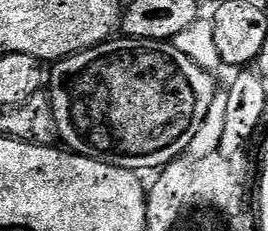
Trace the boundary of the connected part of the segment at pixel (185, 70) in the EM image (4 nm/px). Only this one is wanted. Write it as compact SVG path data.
M124 36L114 37L107 42L101 42L98 46L91 47L70 58L63 58L59 62L52 63L51 73L47 78L47 93L51 100L51 108L55 112L55 124L57 125L58 139L72 153L83 154L87 158L98 158L101 162L109 162L112 166L118 166L124 170L142 172L141 170L160 171L169 162L175 161L188 151L191 140L199 132L200 125L207 118L208 109L218 97L217 86L213 83L214 75L195 64L195 60L187 60L179 48L173 46L172 41L160 42L159 40L139 40L138 38L126 38Z

